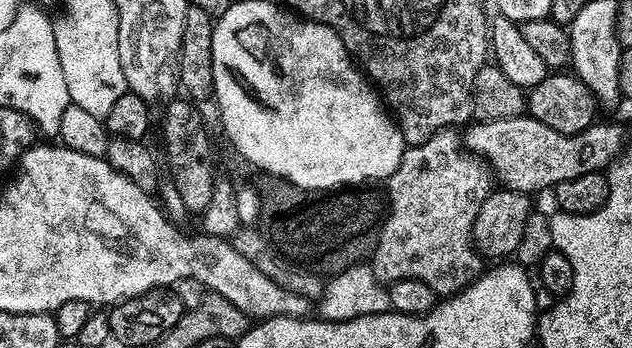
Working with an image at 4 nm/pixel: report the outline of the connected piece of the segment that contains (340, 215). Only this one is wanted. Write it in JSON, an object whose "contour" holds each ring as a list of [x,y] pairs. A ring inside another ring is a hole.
{"contour":[[[267,173],[254,183],[260,193],[262,231],[284,259],[321,277],[333,277],[348,267],[371,260],[386,218],[386,203],[372,189],[311,191]]]}

